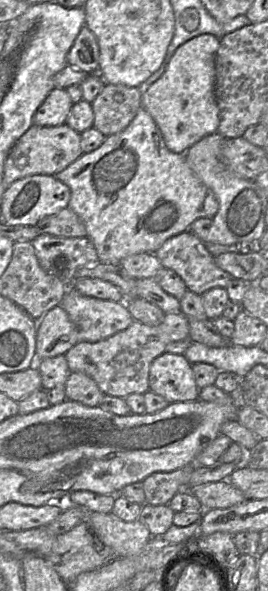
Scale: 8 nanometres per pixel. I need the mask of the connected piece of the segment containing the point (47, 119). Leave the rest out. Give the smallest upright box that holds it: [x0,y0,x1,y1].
[33,88,73,126]

